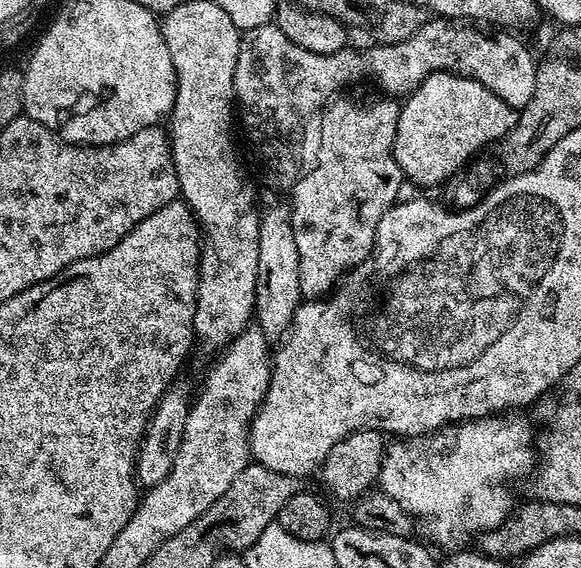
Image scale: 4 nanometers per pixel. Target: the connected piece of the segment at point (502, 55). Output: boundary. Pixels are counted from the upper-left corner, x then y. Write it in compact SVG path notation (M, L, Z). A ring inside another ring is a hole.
M432 18L413 36L400 42L373 43L372 48L360 53L352 46L345 46L334 54L314 54L302 50L302 46L294 46L274 22L245 31L238 50L238 66L234 66L234 100L261 178L272 188L291 189L302 172L296 161L300 123L307 116L315 117L359 76L372 76L373 82L384 91L381 93L404 98L430 74L449 72L476 80L486 90L498 94L506 106L524 108L534 98L538 60L516 36L519 35L508 30L485 30L468 22Z

